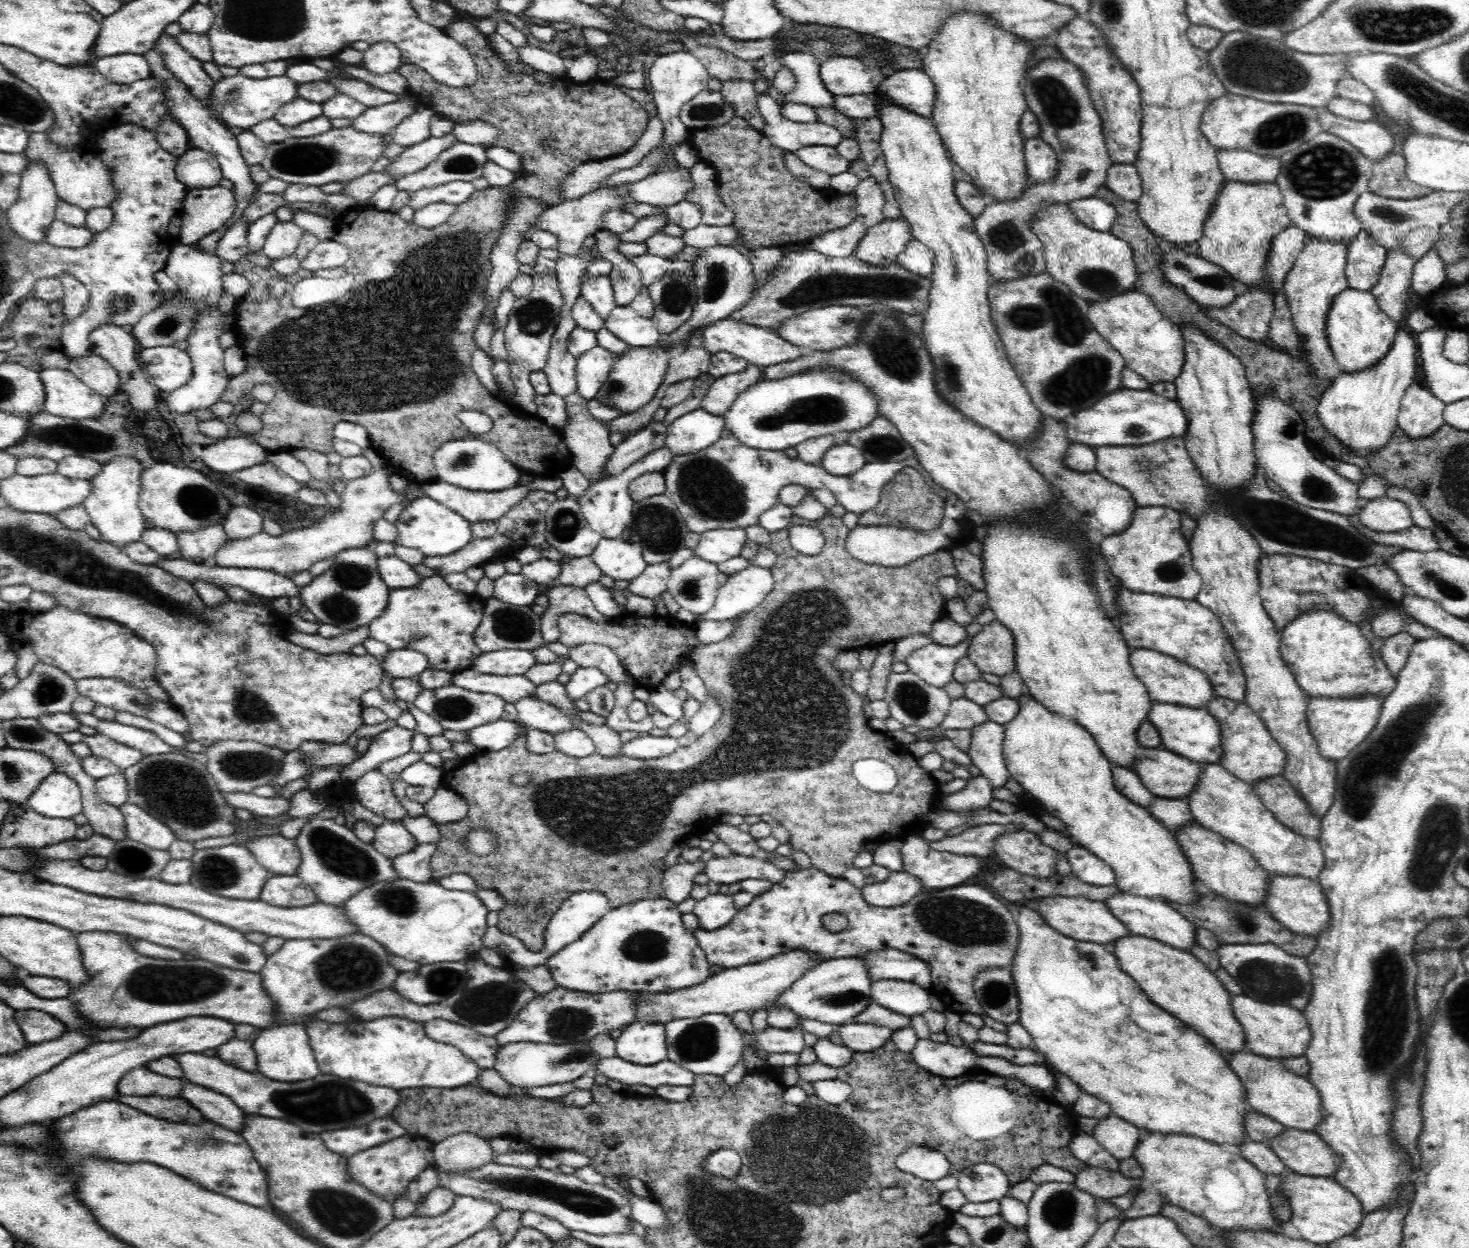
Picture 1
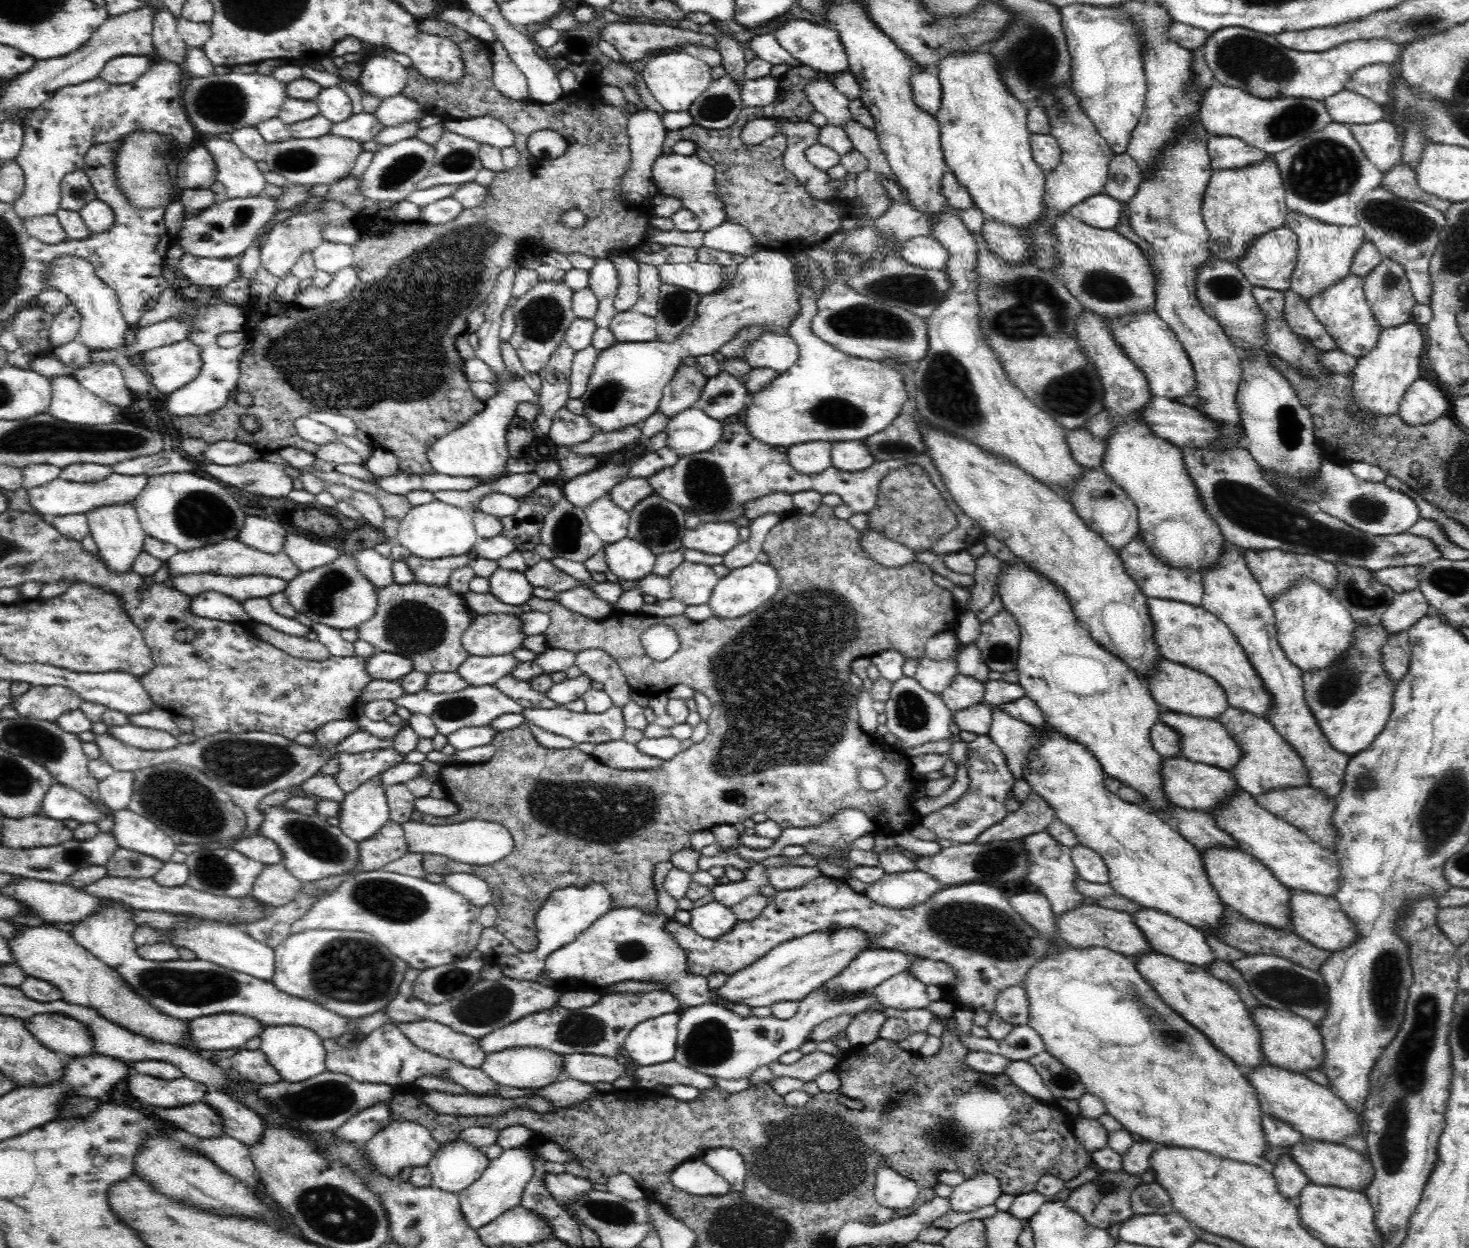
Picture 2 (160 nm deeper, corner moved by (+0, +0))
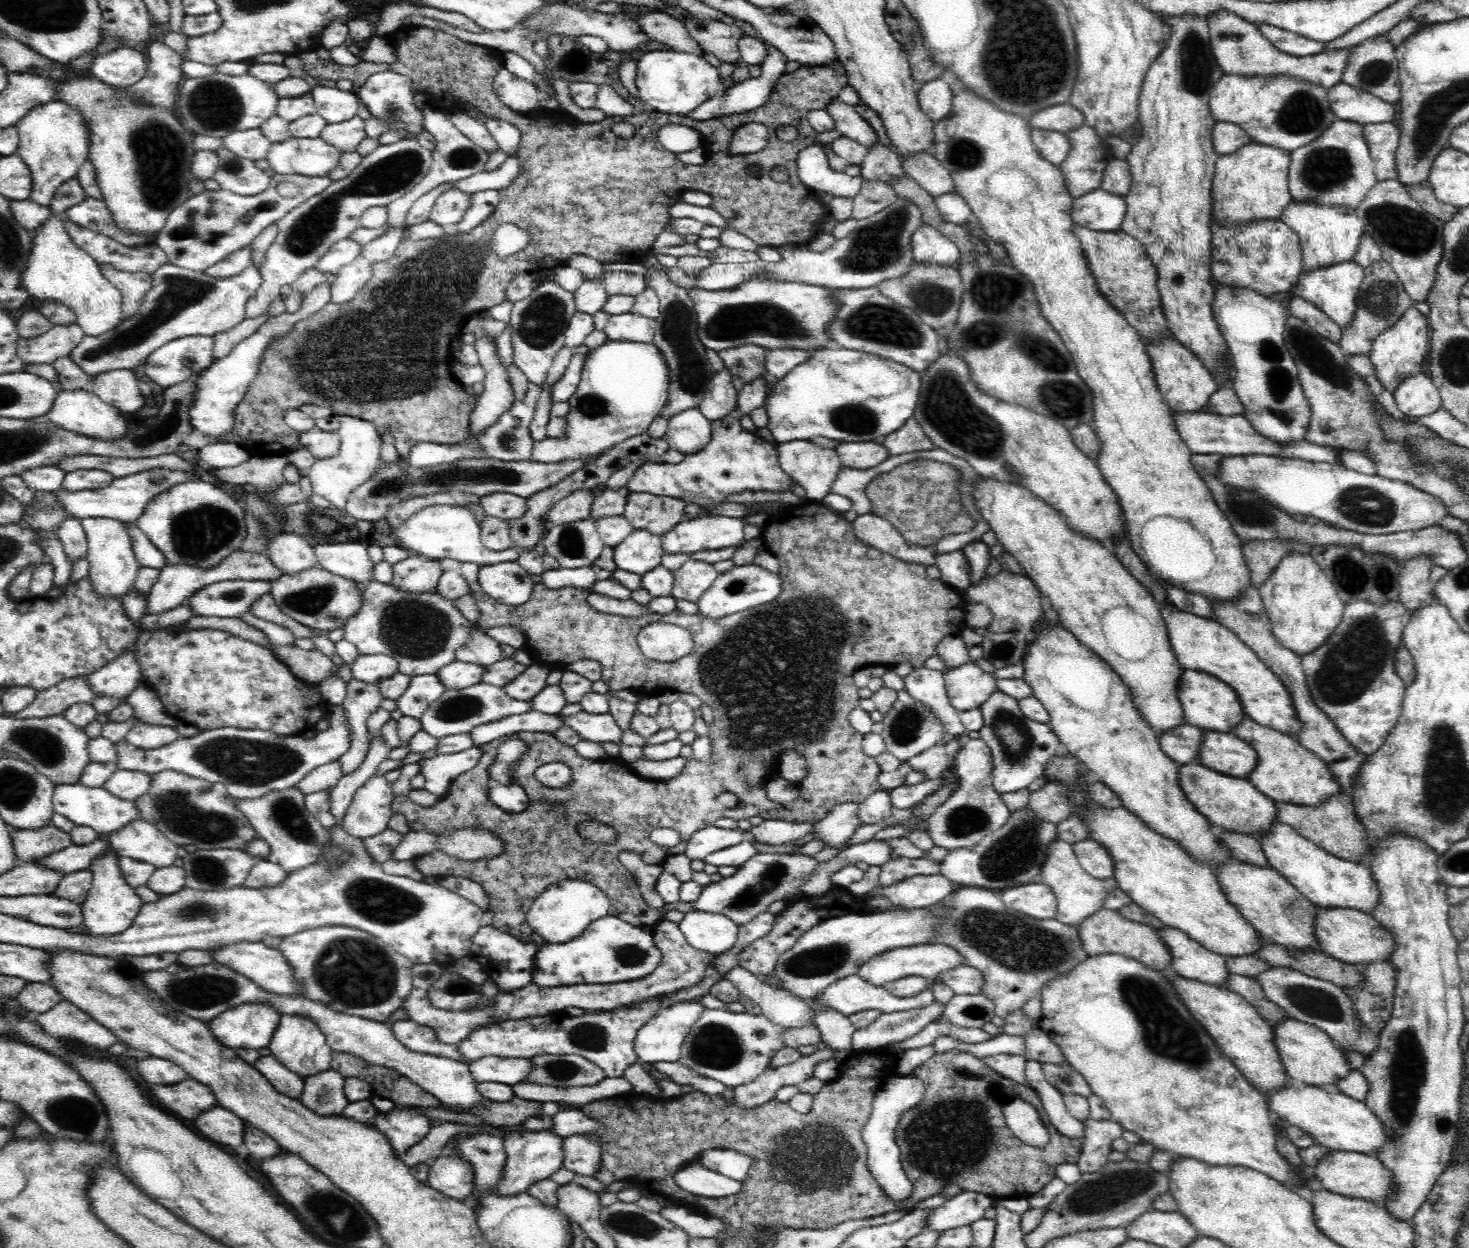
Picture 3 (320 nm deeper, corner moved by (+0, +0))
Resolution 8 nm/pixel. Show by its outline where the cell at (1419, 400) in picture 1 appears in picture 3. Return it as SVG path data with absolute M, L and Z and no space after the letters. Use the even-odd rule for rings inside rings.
M1419 373L1405 379L1392 392L1398 410L1406 417L1424 417L1437 412L1441 396L1430 376Z

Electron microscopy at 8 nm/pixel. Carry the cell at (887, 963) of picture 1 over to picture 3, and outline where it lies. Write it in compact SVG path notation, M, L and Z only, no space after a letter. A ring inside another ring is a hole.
M958 966L956 970L948 970L937 974L938 980L943 980L954 994L982 995L985 978L980 970L970 966Z

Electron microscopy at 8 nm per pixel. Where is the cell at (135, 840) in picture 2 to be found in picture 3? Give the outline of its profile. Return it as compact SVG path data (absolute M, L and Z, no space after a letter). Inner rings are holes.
M144 820L132 821L132 824L106 838L118 856L152 865L156 869L172 866L180 848Z

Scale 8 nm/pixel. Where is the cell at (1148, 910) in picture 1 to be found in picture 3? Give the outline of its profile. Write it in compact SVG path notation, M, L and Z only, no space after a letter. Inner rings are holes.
M1166 926L1158 933L1172 955L1174 972L1187 979L1226 988L1230 974L1226 957L1206 951L1202 945L1176 928Z

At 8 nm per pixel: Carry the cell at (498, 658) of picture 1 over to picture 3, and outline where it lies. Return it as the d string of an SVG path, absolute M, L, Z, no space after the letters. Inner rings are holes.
M460 661L450 662L436 672L436 677L444 685L444 690L455 691L480 683L484 667Z

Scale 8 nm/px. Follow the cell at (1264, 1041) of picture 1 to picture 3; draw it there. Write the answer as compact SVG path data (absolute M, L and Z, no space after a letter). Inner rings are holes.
M1288 1018L1274 1026L1273 1033L1287 1078L1293 1085L1335 1089L1338 1082L1346 1078L1351 1071L1343 1049L1330 1038L1329 1034L1315 1026Z

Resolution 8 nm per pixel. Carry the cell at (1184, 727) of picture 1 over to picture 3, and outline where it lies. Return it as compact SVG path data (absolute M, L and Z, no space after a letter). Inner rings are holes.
M1205 731L1199 763L1226 776L1247 779L1256 768L1256 750L1234 733Z

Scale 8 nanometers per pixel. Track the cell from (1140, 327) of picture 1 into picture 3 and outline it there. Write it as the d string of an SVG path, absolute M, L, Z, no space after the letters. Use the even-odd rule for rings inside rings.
M1144 340L1150 361L1154 363L1156 383L1162 399L1171 409L1172 414L1202 414L1208 406L1211 396L1221 387L1214 381L1212 374L1200 359L1187 350L1178 340L1164 340L1151 344Z

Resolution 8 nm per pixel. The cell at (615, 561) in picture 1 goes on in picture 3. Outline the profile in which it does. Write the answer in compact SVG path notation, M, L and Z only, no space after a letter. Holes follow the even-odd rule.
M645 528L634 529L618 546L613 548L617 568L644 575L661 564L661 538Z

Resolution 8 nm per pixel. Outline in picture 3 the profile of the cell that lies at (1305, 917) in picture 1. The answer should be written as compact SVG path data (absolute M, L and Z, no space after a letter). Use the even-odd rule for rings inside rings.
M1318 908L1315 935L1323 953L1345 964L1386 964L1396 952L1394 935L1380 926L1371 914L1354 909Z

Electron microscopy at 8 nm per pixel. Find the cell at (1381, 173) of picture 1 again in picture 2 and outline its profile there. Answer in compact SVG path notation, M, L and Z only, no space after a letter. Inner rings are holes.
M1396 163L1387 173L1383 174L1381 186L1385 186L1398 198L1423 202L1438 210L1443 215L1450 208L1451 202L1428 194L1419 184L1416 178L1415 167Z

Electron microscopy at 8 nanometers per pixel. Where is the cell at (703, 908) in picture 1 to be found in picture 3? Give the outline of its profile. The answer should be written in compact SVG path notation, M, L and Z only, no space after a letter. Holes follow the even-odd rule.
M688 911L677 923L686 943L699 952L718 956L736 944L738 925L726 916Z

